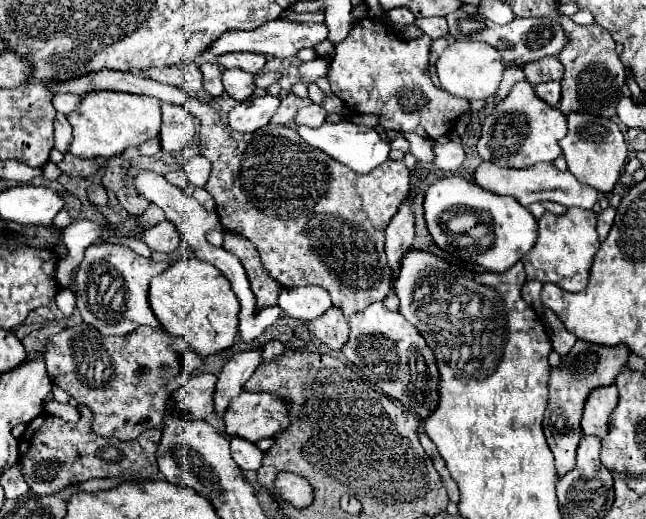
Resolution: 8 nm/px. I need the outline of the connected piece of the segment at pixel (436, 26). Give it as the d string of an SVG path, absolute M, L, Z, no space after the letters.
M422 17L422 19L416 19L414 23L416 23L416 27L420 27L422 33L430 35L432 39L444 37L448 33L448 25L446 25L444 17Z

